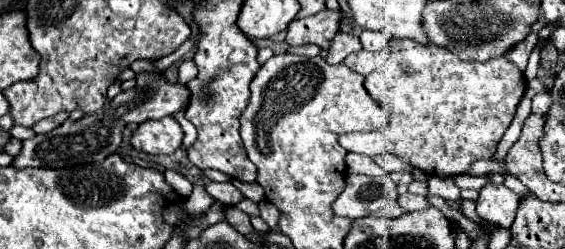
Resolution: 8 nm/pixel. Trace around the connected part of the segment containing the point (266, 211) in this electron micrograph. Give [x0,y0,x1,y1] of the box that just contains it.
[259,200,281,230]

